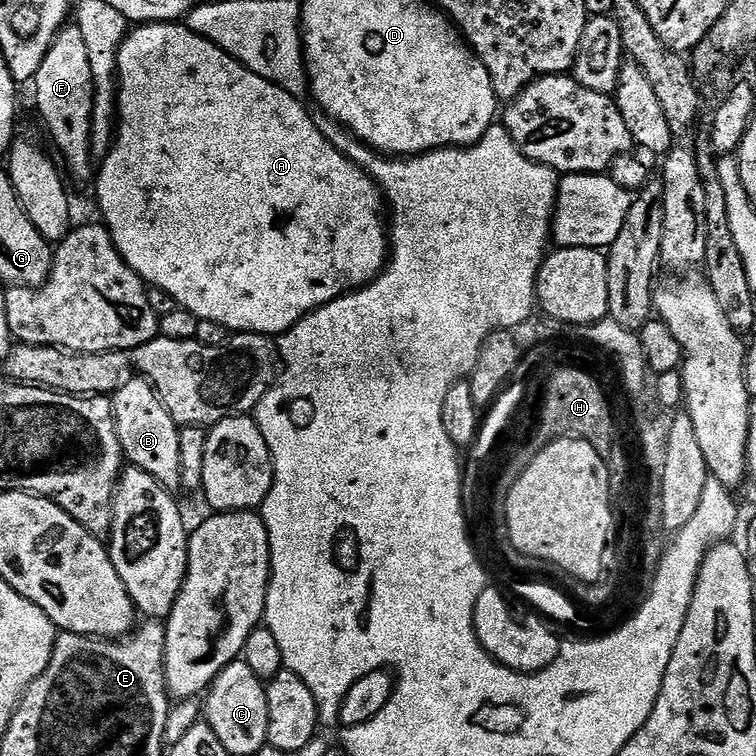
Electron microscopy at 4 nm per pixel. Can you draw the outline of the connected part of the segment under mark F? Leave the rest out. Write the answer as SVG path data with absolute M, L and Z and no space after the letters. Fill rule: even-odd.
M74 22L61 28L54 38L46 58L42 58L42 66L38 66L38 74L34 81L36 87L36 108L48 127L48 134L52 138L52 144L60 151L59 159L64 159L63 167L68 167L67 175L76 180L91 181L94 176L94 161L91 154L91 115L94 111L94 82L91 81L89 54L82 39L79 26Z

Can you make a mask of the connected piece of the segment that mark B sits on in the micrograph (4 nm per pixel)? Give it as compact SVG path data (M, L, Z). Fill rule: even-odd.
M130 378L111 397L112 413L116 419L116 433L125 461L131 467L146 470L162 487L169 490L180 488L182 458L178 450L180 428L160 400L151 384L143 378Z

